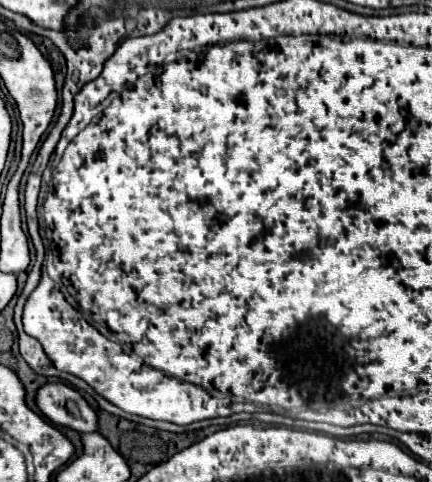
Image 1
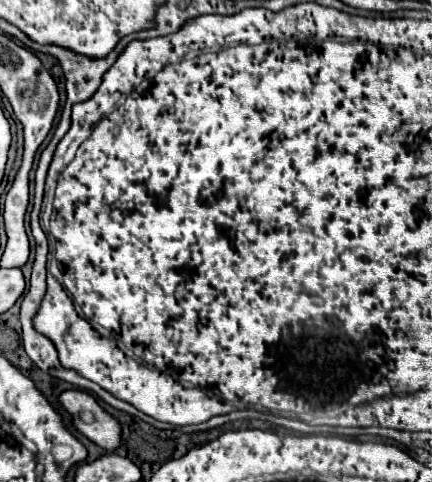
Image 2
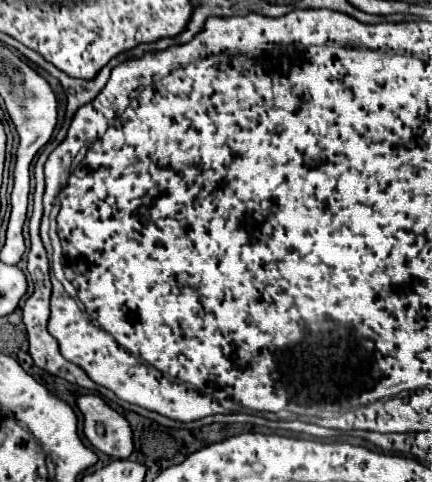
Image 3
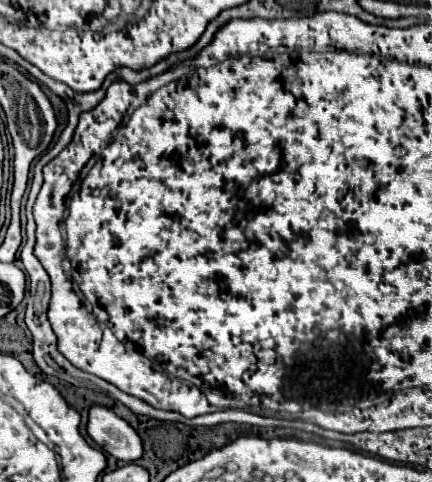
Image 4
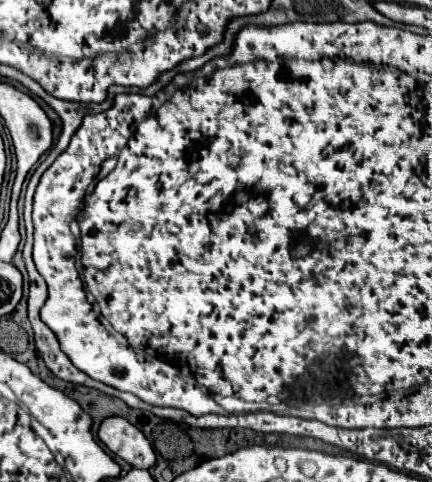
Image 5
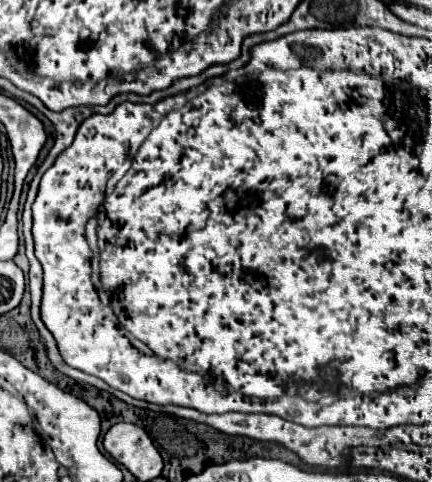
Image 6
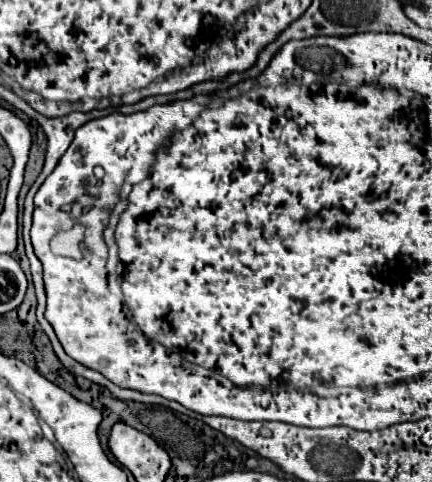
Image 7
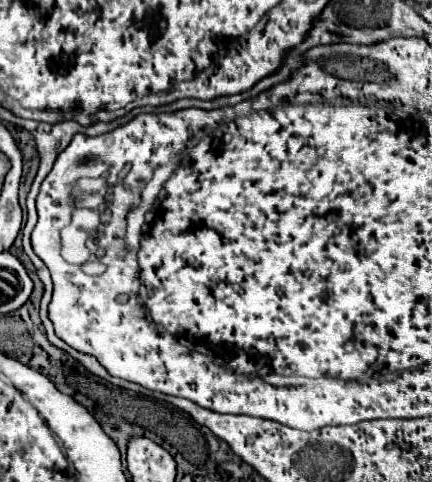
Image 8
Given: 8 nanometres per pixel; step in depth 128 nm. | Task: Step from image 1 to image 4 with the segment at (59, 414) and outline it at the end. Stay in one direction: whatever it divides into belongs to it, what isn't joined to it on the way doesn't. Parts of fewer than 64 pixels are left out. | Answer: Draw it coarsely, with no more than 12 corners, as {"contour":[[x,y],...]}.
{"contour":[[94,404],[88,436],[106,454],[134,462],[142,440],[110,408]]}

